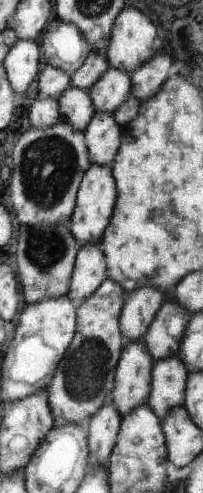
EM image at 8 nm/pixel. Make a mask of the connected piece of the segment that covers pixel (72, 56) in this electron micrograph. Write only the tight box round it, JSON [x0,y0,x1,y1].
[41,18,90,76]

